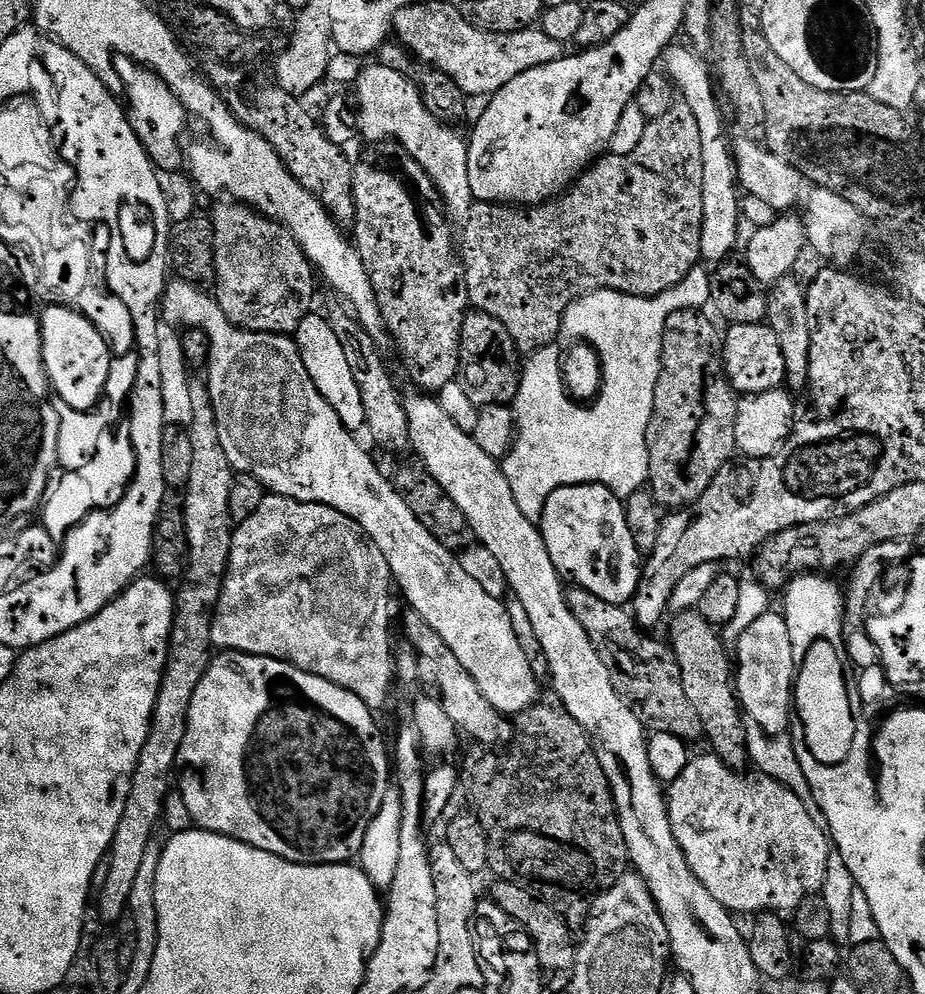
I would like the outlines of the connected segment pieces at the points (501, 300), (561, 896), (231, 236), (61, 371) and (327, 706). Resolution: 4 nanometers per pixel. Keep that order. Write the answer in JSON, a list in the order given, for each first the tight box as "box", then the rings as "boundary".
[{"box":[462,102,703,354],"boundary":[[[677,102],[670,110],[670,114],[662,114],[662,118],[650,120],[646,126],[646,134],[642,134],[642,142],[638,142],[638,146],[634,146],[634,150],[625,156],[613,156],[605,154],[576,181],[575,185],[568,189],[567,192],[551,199],[547,204],[538,204],[535,206],[513,206],[511,204],[485,204],[483,202],[473,203],[470,214],[468,215],[464,228],[464,240],[468,243],[468,249],[463,249],[462,259],[464,262],[464,273],[466,274],[466,286],[468,287],[468,298],[471,307],[478,312],[485,312],[494,318],[498,318],[498,322],[502,322],[502,326],[506,326],[506,330],[510,330],[510,338],[514,338],[516,349],[522,354],[531,354],[542,350],[546,346],[550,346],[558,338],[560,327],[564,321],[566,310],[576,300],[581,300],[583,296],[589,296],[595,292],[621,292],[627,296],[657,296],[671,288],[677,288],[678,285],[686,279],[692,268],[697,267],[701,263],[702,257],[700,247],[702,246],[702,224],[703,224],[703,208],[702,208],[702,138],[698,135],[698,118],[694,118],[694,110],[690,110],[684,102]]]},{"box":[471,702,630,925],"boundary":[[[537,702],[524,712],[517,712],[514,716],[514,739],[507,749],[508,756],[500,756],[499,751],[492,750],[484,756],[472,768],[472,798],[471,806],[479,806],[480,812],[484,812],[484,824],[488,824],[488,832],[492,832],[492,849],[489,850],[488,867],[492,872],[497,872],[500,880],[510,880],[524,885],[530,892],[536,893],[542,900],[547,900],[552,907],[568,921],[569,925],[583,925],[592,914],[592,903],[604,892],[620,881],[629,871],[630,857],[628,843],[624,837],[624,831],[620,825],[620,811],[616,808],[616,799],[612,793],[610,782],[606,778],[606,770],[600,761],[600,753],[588,731],[574,719],[564,705],[559,702],[544,704]]]},{"box":[211,202,318,334],"boundary":[[[227,202],[228,204],[220,204],[216,209],[211,209],[212,225],[214,226],[214,248],[216,250],[216,283],[214,285],[214,295],[220,304],[220,309],[228,315],[231,324],[236,324],[240,328],[245,328],[251,332],[279,332],[281,334],[295,333],[296,327],[303,322],[305,318],[313,311],[312,299],[316,296],[316,280],[318,282],[317,273],[314,266],[309,262],[308,256],[300,249],[300,244],[292,237],[288,228],[283,224],[279,224],[277,220],[271,220],[269,216],[263,216],[256,209],[248,207],[247,204],[239,202]]]},{"box":[41,304,113,413],"boundary":[[[52,304],[41,313],[41,340],[44,350],[44,367],[48,372],[49,381],[55,395],[68,403],[71,408],[80,413],[91,411],[104,393],[106,379],[109,378],[110,362],[113,358],[111,345],[105,342],[104,336],[81,311],[61,304]]]},{"box":[178,650,394,864],"boundary":[[[227,650],[213,655],[212,664],[194,692],[186,738],[180,751],[183,768],[178,776],[178,791],[186,802],[186,810],[190,810],[193,821],[203,831],[229,836],[295,864],[346,864],[355,861],[362,850],[362,842],[366,842],[366,830],[370,830],[370,822],[374,822],[378,810],[382,810],[382,802],[389,794],[388,775],[391,777],[394,772],[389,745],[388,748],[384,745],[384,736],[372,716],[375,716],[373,709],[368,708],[358,694],[326,678],[298,670],[285,660]]]}]

